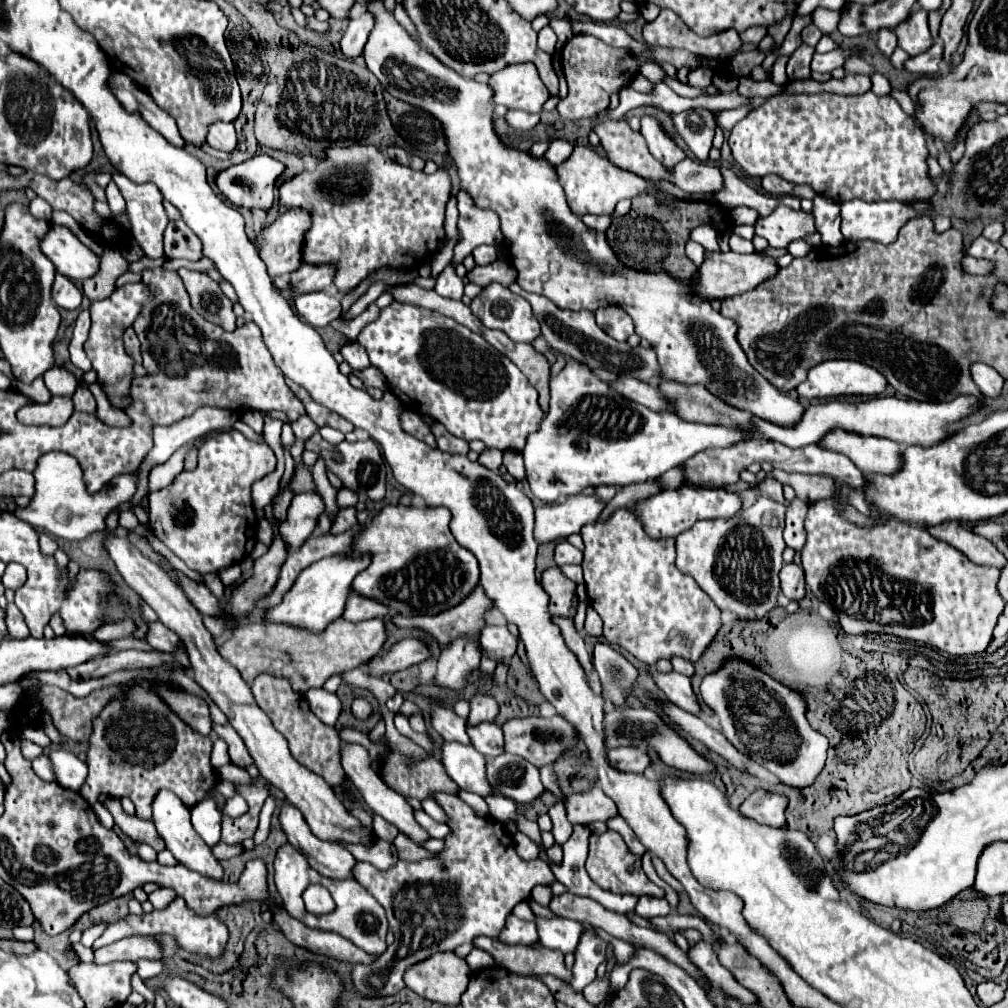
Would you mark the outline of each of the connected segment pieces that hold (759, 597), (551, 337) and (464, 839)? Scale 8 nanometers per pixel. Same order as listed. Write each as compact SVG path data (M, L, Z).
M759 498L759 502L753 508L745 510L729 520L697 522L691 530L687 530L675 538L677 568L683 574L695 578L695 582L717 604L717 608L735 612L739 618L763 618L777 604L779 570L783 566L781 554L785 550L785 540L781 534L783 526L785 526L785 506L779 506L779 502L771 502L769 498Z
M513 282L509 286L509 290L513 294L523 296L525 300L531 302L533 312L541 324L541 334L547 340L547 344L563 354L569 354L575 360L585 362L589 368L607 368L611 372L617 372L619 376L625 378L637 378L641 382L651 382L653 378L657 378L657 384L663 382L661 374L659 374L659 362L657 362L657 354L653 352L653 348L631 348L627 342L617 342L611 336L607 336L597 324L595 324L595 316L593 312L581 310L581 312L571 312L571 310L559 310L549 298L543 298L541 294L529 294L525 292L517 282Z
M435 792L433 800L447 814L445 824L451 828L451 832L445 836L445 848L441 852L437 852L435 856L425 858L421 862L399 860L393 868L389 868L385 872L377 870L369 862L357 862L351 870L355 880L385 908L389 928L395 936L395 942L379 956L379 962L373 962L371 966L359 966L359 964L353 966L351 980L353 980L355 992L361 998L393 996L405 988L403 972L407 966L413 966L415 962L421 962L437 952L455 950L457 946L461 946L465 942L473 942L473 938L477 938L477 936L495 938L495 934L499 934L499 930L503 928L505 918L515 908L515 904L527 900L533 886L537 886L537 884L549 886L549 882L555 880L547 862L543 862L543 860L527 862L517 856L513 836L509 834L505 824L479 816L471 806L467 806L455 794Z

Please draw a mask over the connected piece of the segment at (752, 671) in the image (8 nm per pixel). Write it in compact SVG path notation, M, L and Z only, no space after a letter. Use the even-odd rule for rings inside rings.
M729 656L715 672L703 678L701 698L719 716L721 734L783 784L807 788L821 774L827 758L827 738L809 726L803 692L777 682L739 656Z

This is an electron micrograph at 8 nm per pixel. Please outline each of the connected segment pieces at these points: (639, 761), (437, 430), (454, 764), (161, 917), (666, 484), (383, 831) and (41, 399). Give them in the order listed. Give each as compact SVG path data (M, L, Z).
M639 746L613 748L613 750L609 750L609 758L611 758L611 762L615 762L615 766L619 766L619 770L637 772L637 774L641 774L651 764L647 750L639 748Z
M437 422L437 424L431 428L431 432L433 432L435 438L437 438L439 450L451 452L451 454L467 454L467 452L469 452L467 442L465 442L465 440L459 440L459 438L455 438L451 432L447 432L447 428L443 428L443 424Z
M443 742L439 748L439 756L445 772L457 782L459 788L475 792L483 798L493 794L485 778L485 756L479 754L473 746L459 742Z
M175 898L163 910L153 910L153 912L141 914L141 916L129 914L127 918L109 924L107 930L103 932L103 936L93 942L93 950L101 948L101 946L107 946L107 944L113 944L117 940L123 940L127 936L157 936L157 934L171 934L171 936L177 938L181 948L185 948L185 950L189 950L193 954L209 956L209 958L219 956L223 952L223 946L227 944L227 938L229 938L227 928L223 926L223 922L219 922L215 918L215 914L211 914L211 916L191 914L191 910L187 910L183 898Z
M673 468L659 478L655 479L655 482L659 482L662 485L663 490L676 489L683 481L683 470L681 468Z
M373 816L373 832L377 838L381 838L385 842L393 842L395 836L399 834L399 830L393 824L389 824L387 820L383 820L379 816Z
M11 378L11 382L13 382L13 386L22 392L23 394L29 396L37 403L43 404L50 401L52 394L49 392L43 378L35 379L31 384L24 384L22 382L15 382L13 378Z

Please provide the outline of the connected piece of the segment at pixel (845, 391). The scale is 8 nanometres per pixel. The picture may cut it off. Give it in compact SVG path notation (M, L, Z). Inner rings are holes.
M825 360L809 370L809 376L803 384L797 386L797 392L803 398L837 398L837 396L877 396L887 388L887 380L881 372L877 372L873 366L867 366L857 360Z

